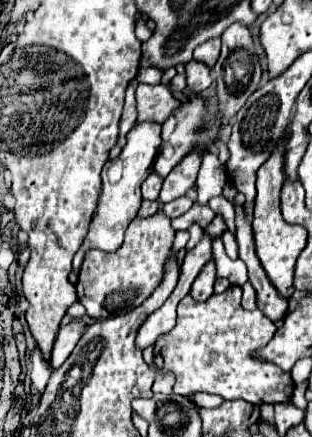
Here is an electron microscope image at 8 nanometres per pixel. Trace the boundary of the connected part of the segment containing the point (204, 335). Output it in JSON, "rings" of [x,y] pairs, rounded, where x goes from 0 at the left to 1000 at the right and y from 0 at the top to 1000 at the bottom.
{"rings":[[[737,652],[712,675],[679,675],[654,693],[635,693],[615,680],[590,680],[571,693],[564,748],[545,762],[519,767],[494,789],[494,835],[551,849],[564,858],[558,899],[615,904],[615,899],[660,895],[660,899],[705,904],[718,913],[782,913],[814,927],[929,918],[942,890],[936,863],[923,854],[904,854],[891,835],[865,826],[840,826],[808,812],[878,771],[885,744],[833,707],[788,712],[769,698],[769,684],[776,684],[776,661],[763,652]]]}

